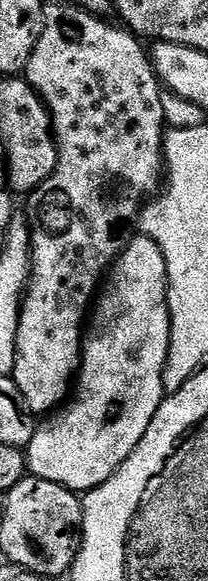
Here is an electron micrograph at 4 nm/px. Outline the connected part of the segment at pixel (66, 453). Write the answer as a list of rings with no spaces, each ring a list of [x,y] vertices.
[[[145,235],[137,236],[132,238],[127,245],[125,242],[124,248],[119,252],[118,260],[114,262],[109,270],[108,276],[105,278],[104,284],[93,302],[92,312],[89,314],[88,324],[84,329],[80,364],[76,370],[76,380],[72,385],[72,396],[57,412],[47,416],[43,420],[47,420],[43,425],[39,424],[35,428],[34,438],[30,440],[29,445],[24,450],[29,472],[33,476],[62,485],[65,489],[71,491],[89,491],[96,488],[97,485],[103,485],[126,462],[128,455],[132,455],[132,451],[138,446],[140,439],[144,439],[144,431],[148,431],[156,411],[162,406],[164,396],[162,375],[166,366],[166,355],[170,350],[170,313],[166,310],[166,260],[160,251],[160,247],[152,238]]]

